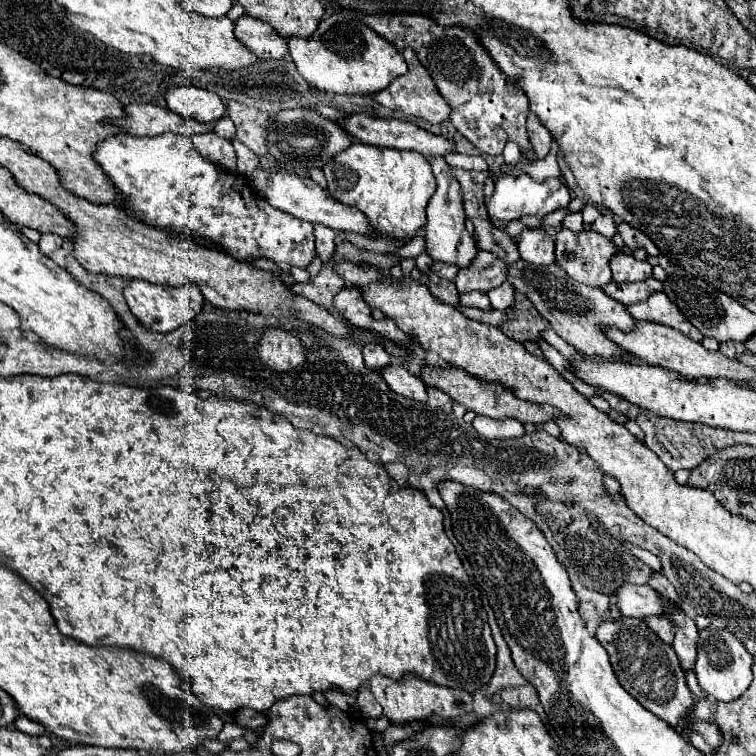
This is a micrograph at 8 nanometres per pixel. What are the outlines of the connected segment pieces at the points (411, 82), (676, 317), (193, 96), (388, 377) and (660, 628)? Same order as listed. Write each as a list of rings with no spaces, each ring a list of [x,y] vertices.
[[[406,47],[402,53],[404,53],[404,59],[406,59],[406,63],[408,63],[408,73],[402,75],[402,77],[398,77],[398,79],[394,79],[394,81],[388,85],[388,89],[382,89],[382,91],[374,93],[372,97],[374,97],[380,105],[384,105],[384,107],[388,107],[388,109],[392,109],[392,111],[402,111],[404,115],[420,117],[420,119],[426,119],[428,123],[448,121],[448,117],[450,117],[450,113],[452,113],[452,107],[448,105],[448,101],[446,101],[444,97],[440,97],[440,93],[438,93],[438,89],[436,89],[432,77],[430,77],[430,73],[422,67],[422,63],[418,61],[416,53],[414,53],[410,47]]]
[[[654,293],[646,301],[628,305],[628,311],[636,321],[658,321],[662,325],[682,331],[694,341],[702,341],[700,331],[680,313],[680,309],[664,293]]]
[[[192,85],[176,87],[176,89],[168,91],[166,103],[168,103],[170,111],[176,111],[176,113],[180,113],[188,119],[200,121],[200,123],[214,123],[226,113],[226,107],[222,105],[218,95],[214,95],[212,91],[206,91],[206,89],[192,87]]]
[[[388,365],[380,373],[382,373],[382,379],[390,385],[390,389],[394,389],[394,393],[404,395],[404,397],[408,397],[412,401],[420,401],[420,403],[428,401],[424,383],[418,377],[410,375],[410,371],[406,367],[402,367],[402,365]]]
[[[646,617],[644,621],[646,621],[646,625],[650,625],[650,631],[654,631],[658,635],[658,639],[662,639],[668,645],[672,643],[674,629],[672,629],[672,623],[666,617]]]

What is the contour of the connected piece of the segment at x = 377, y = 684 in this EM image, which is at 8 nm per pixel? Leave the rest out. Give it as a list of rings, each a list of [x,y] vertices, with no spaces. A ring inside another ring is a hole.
[[[380,673],[370,677],[370,689],[376,697],[376,701],[382,705],[384,715],[394,723],[394,725],[402,725],[408,721],[416,721],[416,719],[428,719],[428,717],[440,717],[442,721],[452,721],[458,717],[464,717],[468,713],[472,713],[474,705],[472,705],[472,695],[460,689],[450,689],[450,687],[440,687],[434,685],[426,679],[420,679],[412,673],[404,675],[402,679],[390,679],[384,677]]]

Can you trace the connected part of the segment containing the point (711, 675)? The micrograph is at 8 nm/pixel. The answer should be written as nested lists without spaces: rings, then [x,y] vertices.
[[[702,629],[698,637],[698,659],[694,665],[694,673],[702,691],[712,695],[716,701],[734,701],[740,697],[750,681],[752,681],[752,655],[744,649],[744,645],[726,629]]]

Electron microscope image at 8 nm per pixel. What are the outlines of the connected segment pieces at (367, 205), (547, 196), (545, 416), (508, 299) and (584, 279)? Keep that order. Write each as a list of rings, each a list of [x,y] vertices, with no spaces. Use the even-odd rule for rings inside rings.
[[[354,143],[338,157],[332,157],[322,171],[328,181],[328,193],[346,205],[356,205],[380,235],[410,239],[426,225],[426,205],[436,191],[436,181],[424,155]]]
[[[504,175],[504,177],[496,179],[494,195],[486,201],[486,207],[488,207],[488,215],[490,215],[492,223],[496,227],[504,229],[508,221],[514,221],[522,215],[544,217],[556,209],[564,209],[568,203],[570,203],[570,191],[560,179],[548,179],[544,183],[536,183],[528,175],[520,175],[520,177]]]
[[[424,365],[422,381],[430,387],[442,389],[456,403],[464,405],[468,411],[474,411],[476,415],[486,415],[492,419],[518,419],[520,423],[534,423],[534,425],[562,419],[562,415],[558,411],[550,409],[550,405],[534,405],[530,401],[522,401],[522,399],[514,397],[514,393],[510,393],[510,389],[502,389],[502,385],[482,385],[482,381],[478,381],[478,377],[470,377],[470,373],[466,373],[462,369]]]
[[[504,283],[504,285],[488,291],[488,297],[490,297],[490,301],[492,301],[492,307],[498,309],[498,311],[508,309],[506,305],[512,303],[512,293],[514,293],[514,289],[512,289],[510,283]]]
[[[562,227],[556,235],[556,263],[576,281],[590,285],[590,287],[604,287],[608,281],[612,281],[612,271],[610,271],[610,259],[622,253],[618,245],[614,245],[612,239],[604,237],[598,231],[592,229],[582,229],[582,231],[572,231]]]

